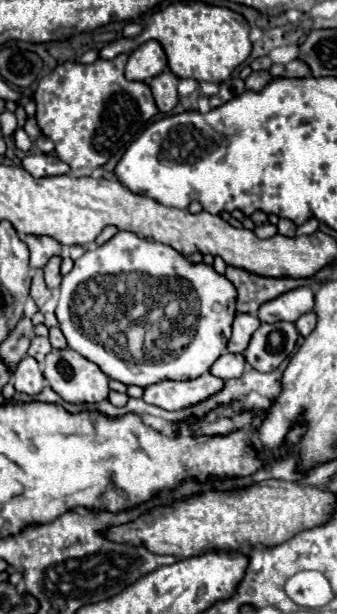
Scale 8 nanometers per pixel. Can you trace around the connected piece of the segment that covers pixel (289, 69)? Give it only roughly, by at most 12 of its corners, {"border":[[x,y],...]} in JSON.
{"border":[[298,59],[270,67],[272,79],[288,77],[302,79],[308,75],[308,67]]}

